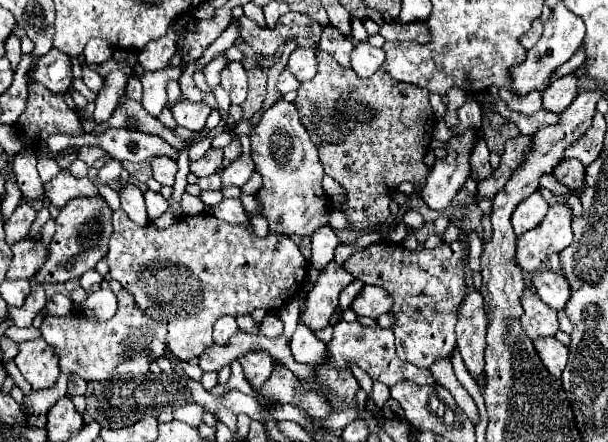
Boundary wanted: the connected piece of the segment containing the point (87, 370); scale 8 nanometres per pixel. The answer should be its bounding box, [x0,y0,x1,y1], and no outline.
[21,289,167,417]

